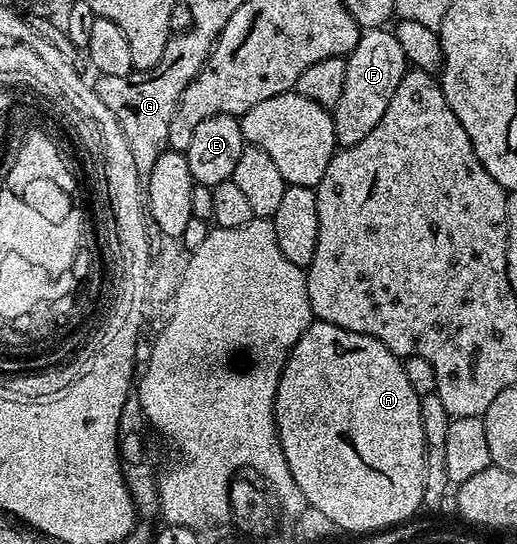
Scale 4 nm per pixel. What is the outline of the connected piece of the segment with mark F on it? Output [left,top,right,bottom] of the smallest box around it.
[332,29,408,148]

